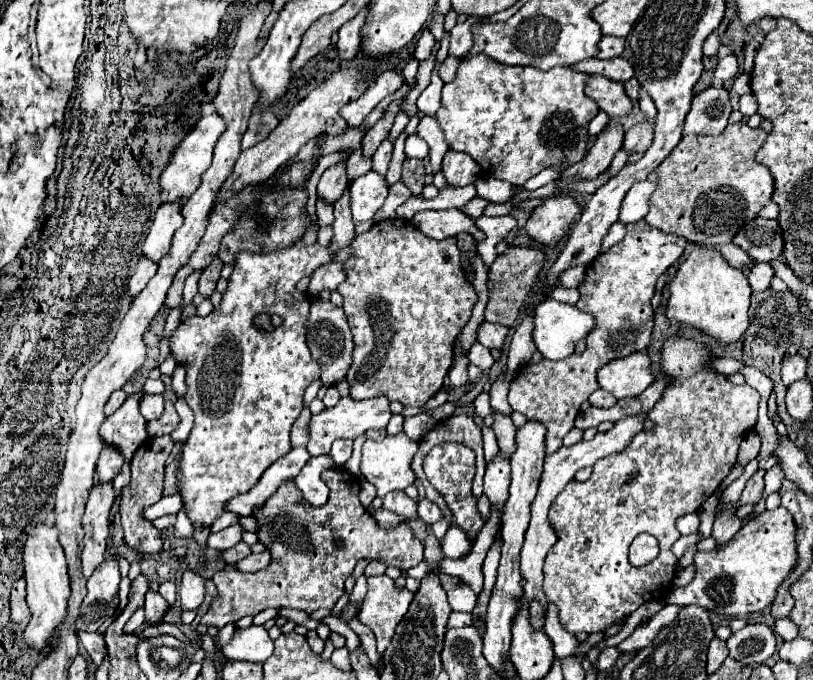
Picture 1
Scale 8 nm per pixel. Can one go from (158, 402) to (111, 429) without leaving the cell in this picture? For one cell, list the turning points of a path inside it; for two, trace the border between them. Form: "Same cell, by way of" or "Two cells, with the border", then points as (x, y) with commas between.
Two cells, with the border (145, 394), (141, 396), (139, 410), (142, 414), (142, 417), (144, 417), (144, 419), (146, 419), (147, 422)

